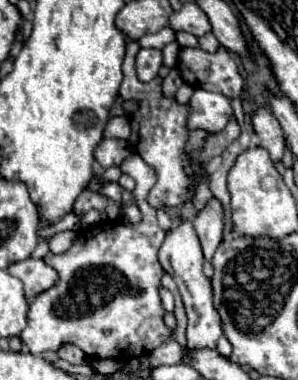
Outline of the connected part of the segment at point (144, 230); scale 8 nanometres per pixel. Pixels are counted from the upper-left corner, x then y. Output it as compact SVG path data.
M153 207L141 209L141 213L143 219L137 225L125 225L121 221L95 225L93 229L81 231L81 237L73 241L69 251L61 255L49 253L45 257L45 263L57 269L59 281L57 285L35 297L29 307L27 327L23 329L21 339L33 355L57 351L61 345L73 343L81 347L89 357L131 361L139 355L149 355L155 347L169 339L171 329L163 321L165 311L159 297L163 269L157 261L157 251L165 239L165 231L159 227Z

